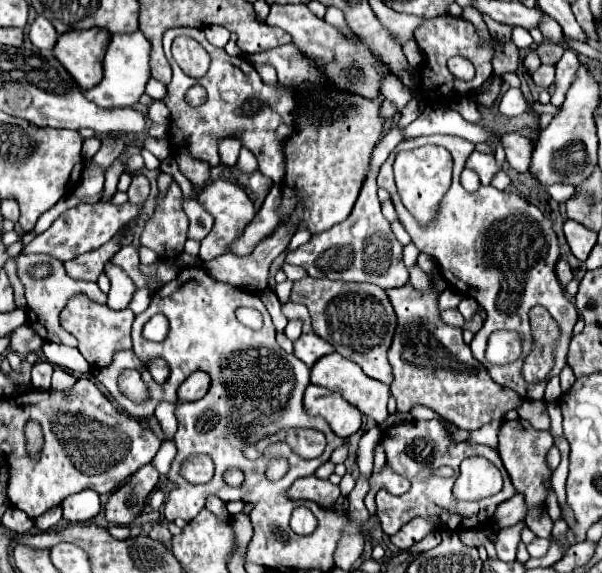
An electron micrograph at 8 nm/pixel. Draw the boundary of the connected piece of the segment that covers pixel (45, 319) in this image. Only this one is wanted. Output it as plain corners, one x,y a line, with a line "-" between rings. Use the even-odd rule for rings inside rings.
19,255
17,257
17,265
19,265
19,277
25,285
25,297
27,297
27,321
29,325
45,339
45,341
53,341
53,343
63,343
63,345
69,345
69,347
77,347
77,339
71,337
71,333
63,331
61,323
59,323
59,315
63,311
63,307
67,305
67,301
73,297
73,295
87,295
91,301
95,303
105,303
107,301
107,295
99,289
97,283
91,283
91,281
75,281
71,279
65,269
63,269
63,263
49,257
49,255
-
39,263
47,263
51,267
51,273
43,279
35,279
31,277
29,269
33,265
39,265

